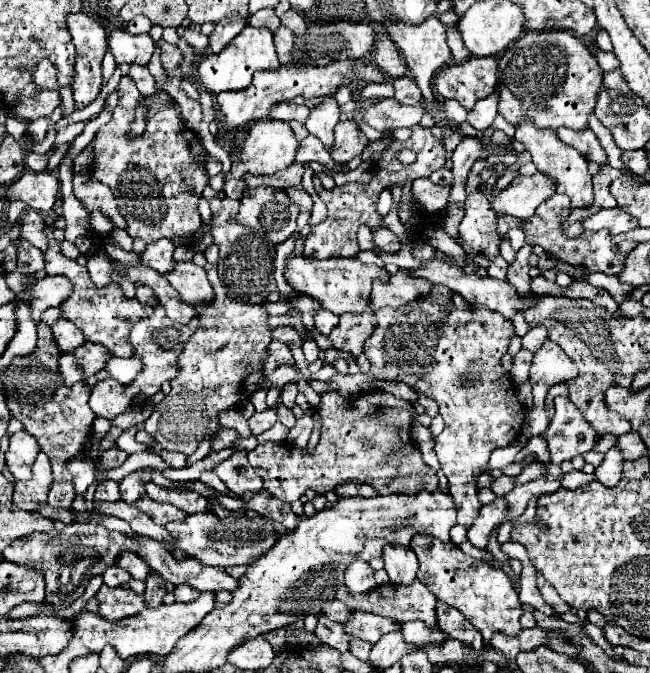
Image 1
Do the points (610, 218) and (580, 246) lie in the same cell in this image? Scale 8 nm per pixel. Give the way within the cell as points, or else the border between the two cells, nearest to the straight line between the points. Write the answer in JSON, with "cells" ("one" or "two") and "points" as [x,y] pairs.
{"cells":"two","points":[[585,231],[599,232],[603,229],[608,229],[612,236]]}

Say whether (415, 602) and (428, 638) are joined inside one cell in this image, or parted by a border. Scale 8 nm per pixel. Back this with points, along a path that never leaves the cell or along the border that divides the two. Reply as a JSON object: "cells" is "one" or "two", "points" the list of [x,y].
{"cells":"two","points":[[403,624],[406,622],[417,620],[423,622],[425,625],[427,625],[428,628],[431,628],[432,630],[437,629]]}

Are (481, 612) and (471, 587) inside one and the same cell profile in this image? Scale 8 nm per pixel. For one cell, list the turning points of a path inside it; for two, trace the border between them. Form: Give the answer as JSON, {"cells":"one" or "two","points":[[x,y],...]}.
{"cells":"one","points":[[472,601]]}

